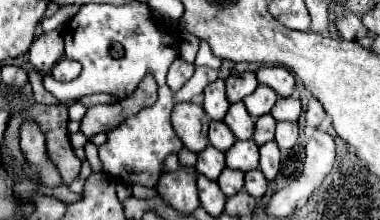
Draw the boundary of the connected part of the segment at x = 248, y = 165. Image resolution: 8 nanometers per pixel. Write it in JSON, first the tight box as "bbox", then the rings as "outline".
{"bbox":[227,140,259,172],"outline":[[[237,140],[233,148],[229,148],[227,156],[227,168],[231,170],[241,170],[241,172],[251,172],[259,168],[259,146],[255,140]]]}

